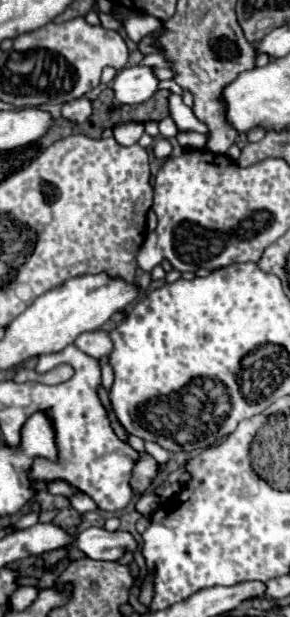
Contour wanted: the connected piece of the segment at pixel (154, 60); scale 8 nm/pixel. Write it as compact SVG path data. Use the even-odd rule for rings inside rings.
M148 54L142 64L156 66L156 68L172 68L172 62L166 60L166 56L160 56L160 54Z

